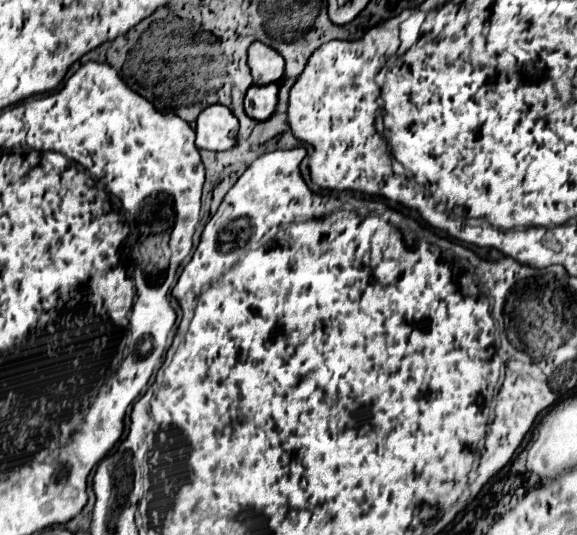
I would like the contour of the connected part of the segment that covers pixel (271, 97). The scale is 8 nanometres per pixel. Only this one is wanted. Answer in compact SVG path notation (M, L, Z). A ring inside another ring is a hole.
M252 84L246 92L244 98L244 108L248 116L254 120L266 120L278 102L278 84L268 84L268 86L256 86Z

